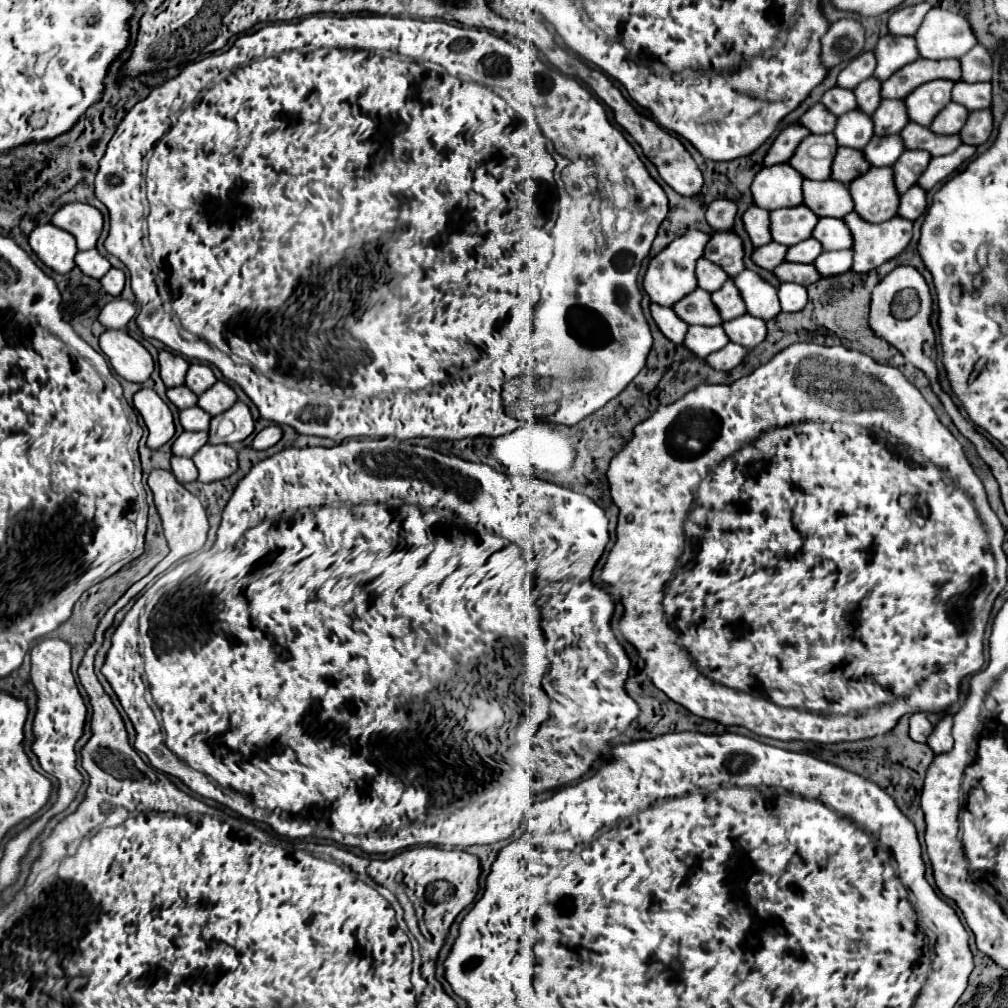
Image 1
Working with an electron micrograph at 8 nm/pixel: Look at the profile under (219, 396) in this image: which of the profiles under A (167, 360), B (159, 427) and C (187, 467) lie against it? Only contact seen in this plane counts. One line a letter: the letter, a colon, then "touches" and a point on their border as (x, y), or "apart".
A: apart
B: apart
C: apart

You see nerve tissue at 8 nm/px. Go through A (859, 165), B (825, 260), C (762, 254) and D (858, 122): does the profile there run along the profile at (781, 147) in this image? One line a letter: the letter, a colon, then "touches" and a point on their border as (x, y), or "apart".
A: apart
B: apart
C: apart
D: apart

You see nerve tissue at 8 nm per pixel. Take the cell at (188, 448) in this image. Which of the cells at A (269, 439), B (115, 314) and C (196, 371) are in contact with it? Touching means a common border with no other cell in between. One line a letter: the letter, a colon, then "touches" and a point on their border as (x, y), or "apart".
A: apart
B: apart
C: apart

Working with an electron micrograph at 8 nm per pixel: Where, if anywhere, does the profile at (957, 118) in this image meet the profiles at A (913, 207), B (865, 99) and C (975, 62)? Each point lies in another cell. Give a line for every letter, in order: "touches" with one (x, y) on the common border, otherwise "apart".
A: apart
B: apart
C: apart

